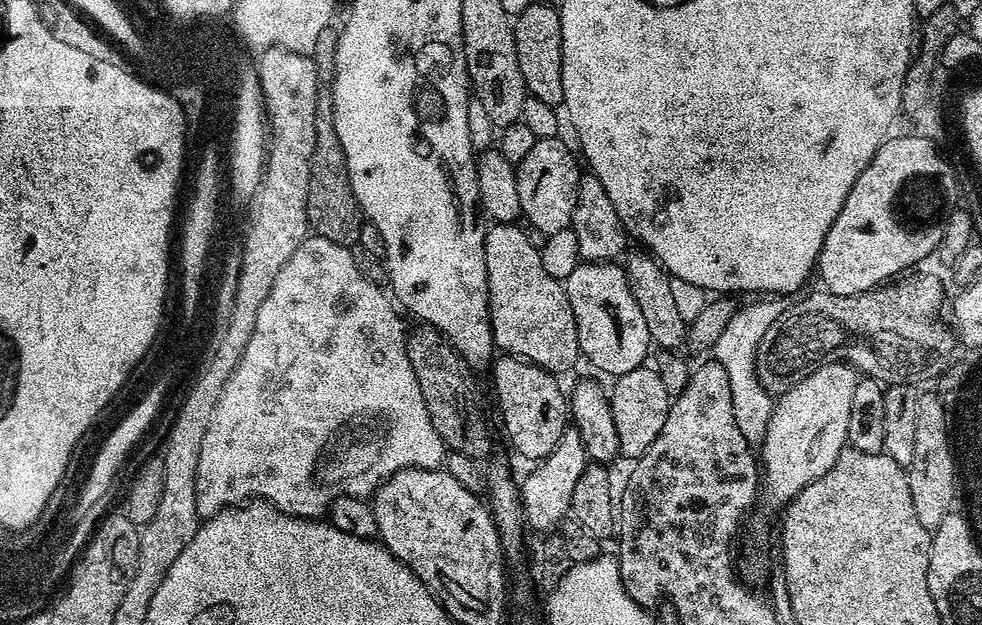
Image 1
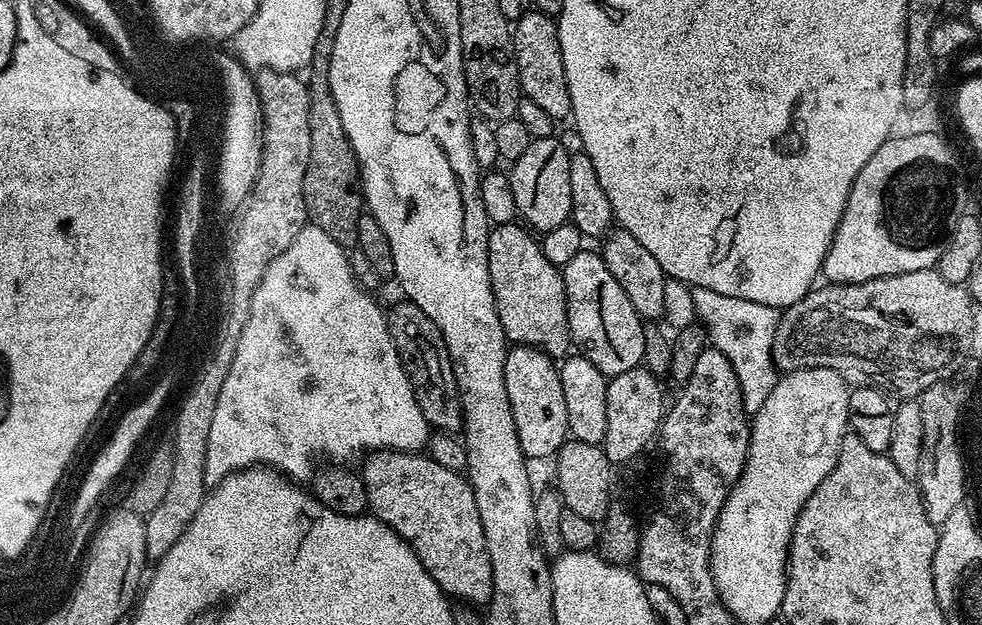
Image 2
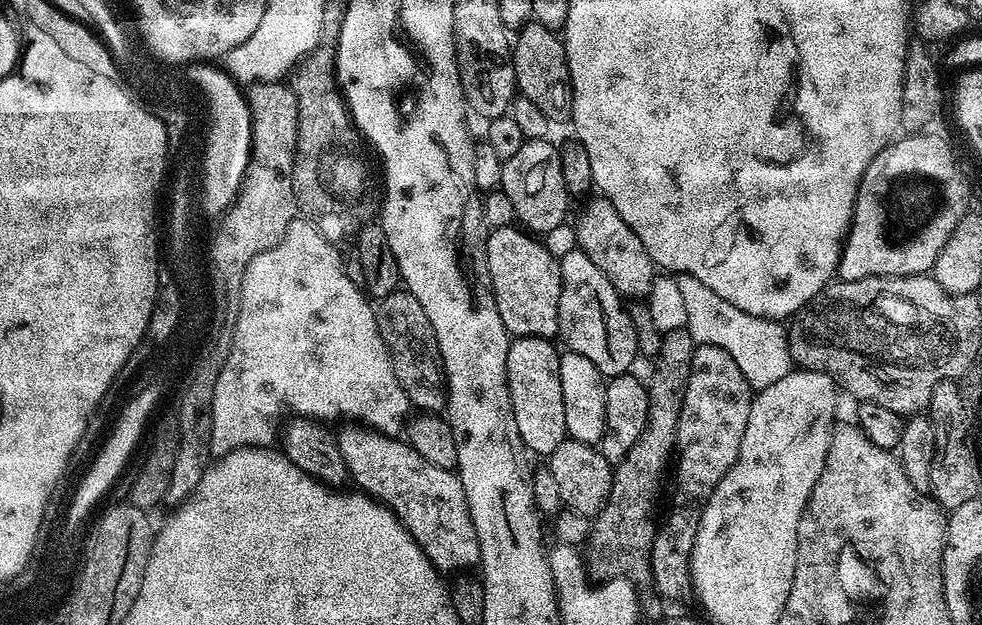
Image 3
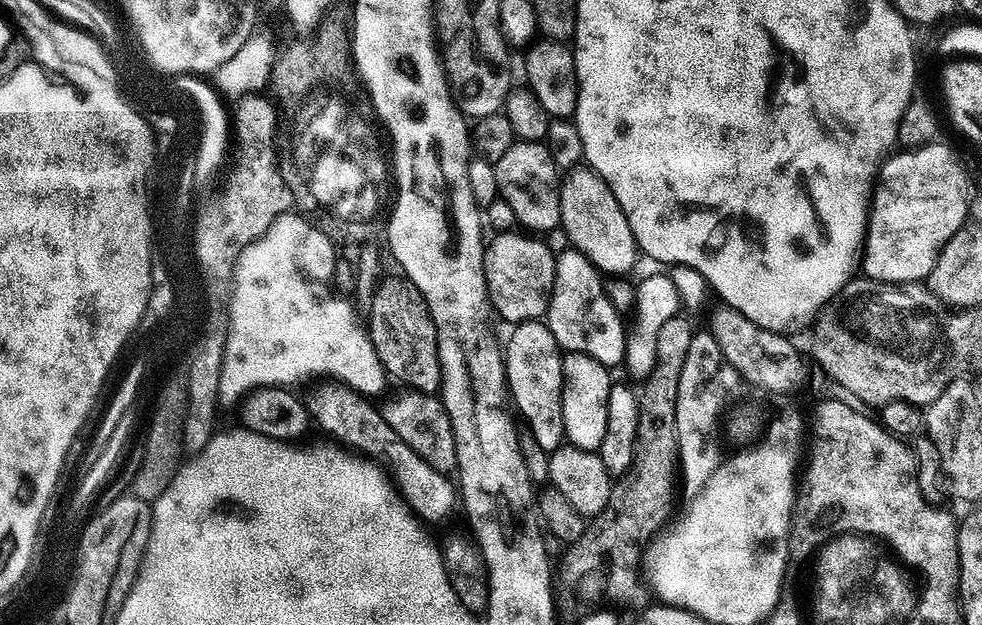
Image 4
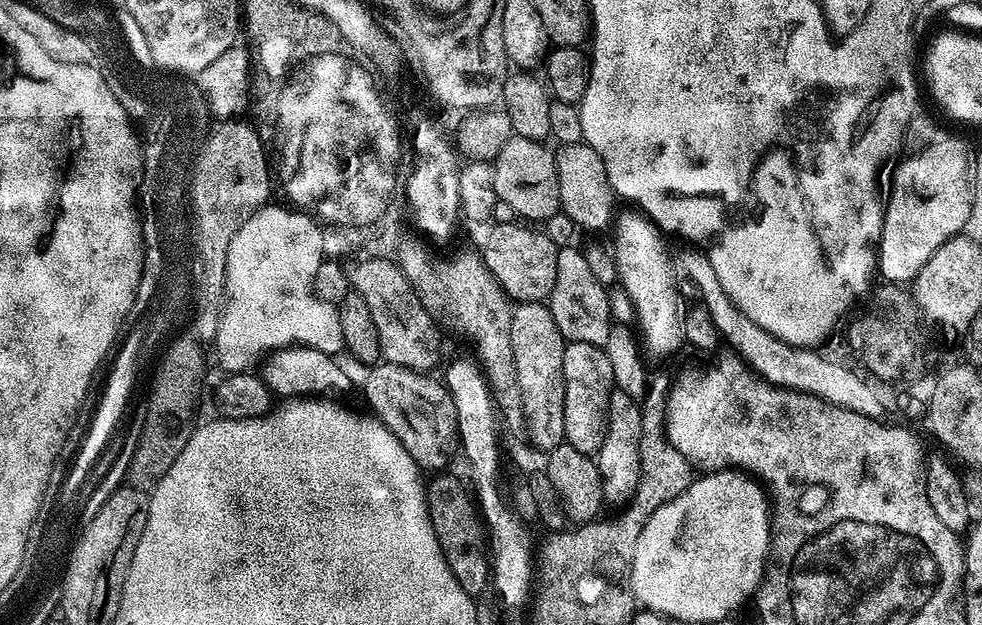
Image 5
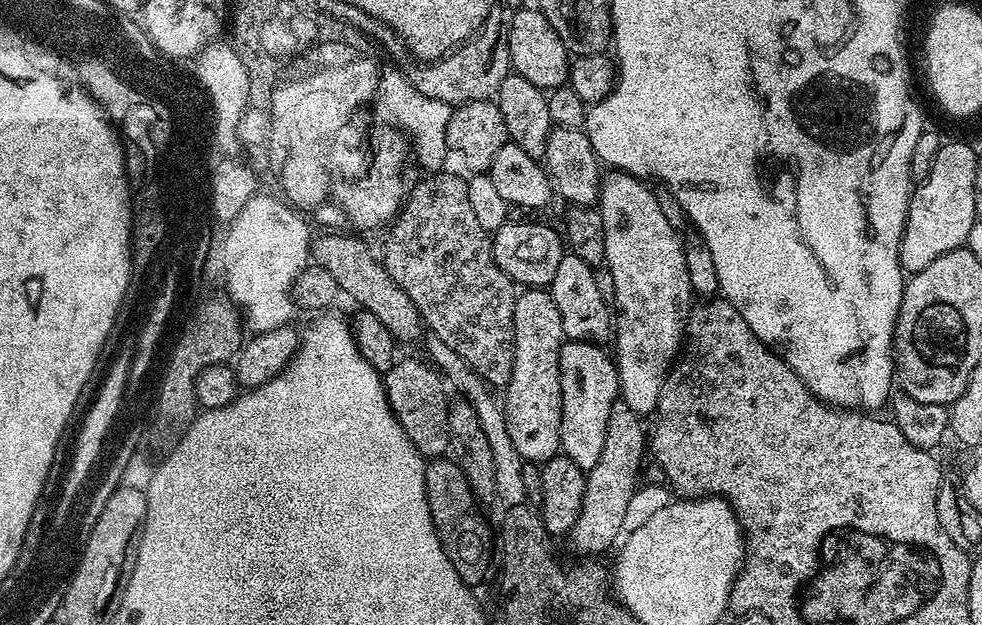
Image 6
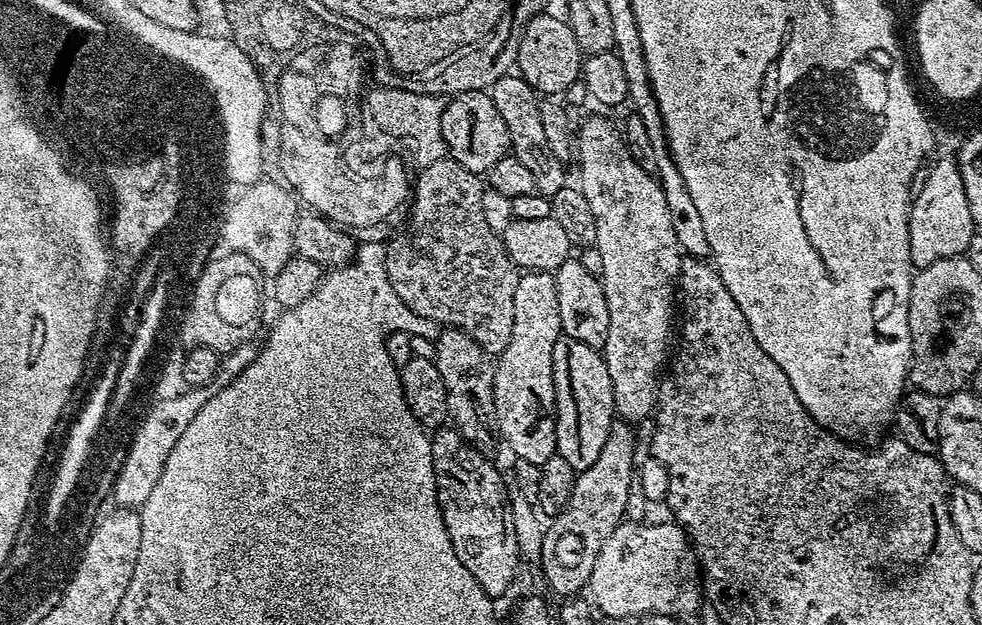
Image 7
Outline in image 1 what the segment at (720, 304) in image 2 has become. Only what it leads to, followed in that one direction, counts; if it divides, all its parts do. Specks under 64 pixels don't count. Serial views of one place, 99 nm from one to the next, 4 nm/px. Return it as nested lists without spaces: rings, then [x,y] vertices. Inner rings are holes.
[[[760,298],[757,304],[748,304],[737,307],[735,319],[726,322],[726,333],[737,332],[736,340],[721,339],[715,345],[714,358],[726,366],[726,374],[730,374],[730,398],[734,402],[734,422],[738,430],[742,430],[742,438],[753,446],[758,446],[764,441],[766,426],[772,417],[773,393],[768,392],[762,386],[762,382],[756,373],[756,351],[762,342],[762,334],[774,326],[776,319],[784,312],[785,301],[780,298]]]

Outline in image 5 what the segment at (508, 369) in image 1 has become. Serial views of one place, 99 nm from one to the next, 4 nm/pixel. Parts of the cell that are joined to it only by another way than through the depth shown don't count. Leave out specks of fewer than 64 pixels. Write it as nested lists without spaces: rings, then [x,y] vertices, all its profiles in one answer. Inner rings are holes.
[[[517,303],[513,307],[511,323],[514,366],[517,367],[518,386],[521,388],[522,406],[528,440],[543,453],[553,452],[564,438],[564,375],[562,354],[566,343],[564,335],[554,322],[554,314],[547,303]]]

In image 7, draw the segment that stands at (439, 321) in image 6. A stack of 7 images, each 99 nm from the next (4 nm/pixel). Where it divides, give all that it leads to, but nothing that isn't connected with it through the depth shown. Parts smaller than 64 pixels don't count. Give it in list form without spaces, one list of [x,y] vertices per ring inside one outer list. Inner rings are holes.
[[[436,159],[417,172],[411,193],[416,200],[412,222],[406,229],[393,233],[385,243],[387,281],[409,311],[426,316],[440,326],[462,330],[474,338],[488,355],[497,356],[510,342],[514,324],[514,290],[517,289],[520,272],[505,252],[503,237],[490,229],[483,217],[483,181],[477,173],[466,170],[457,161]]]

